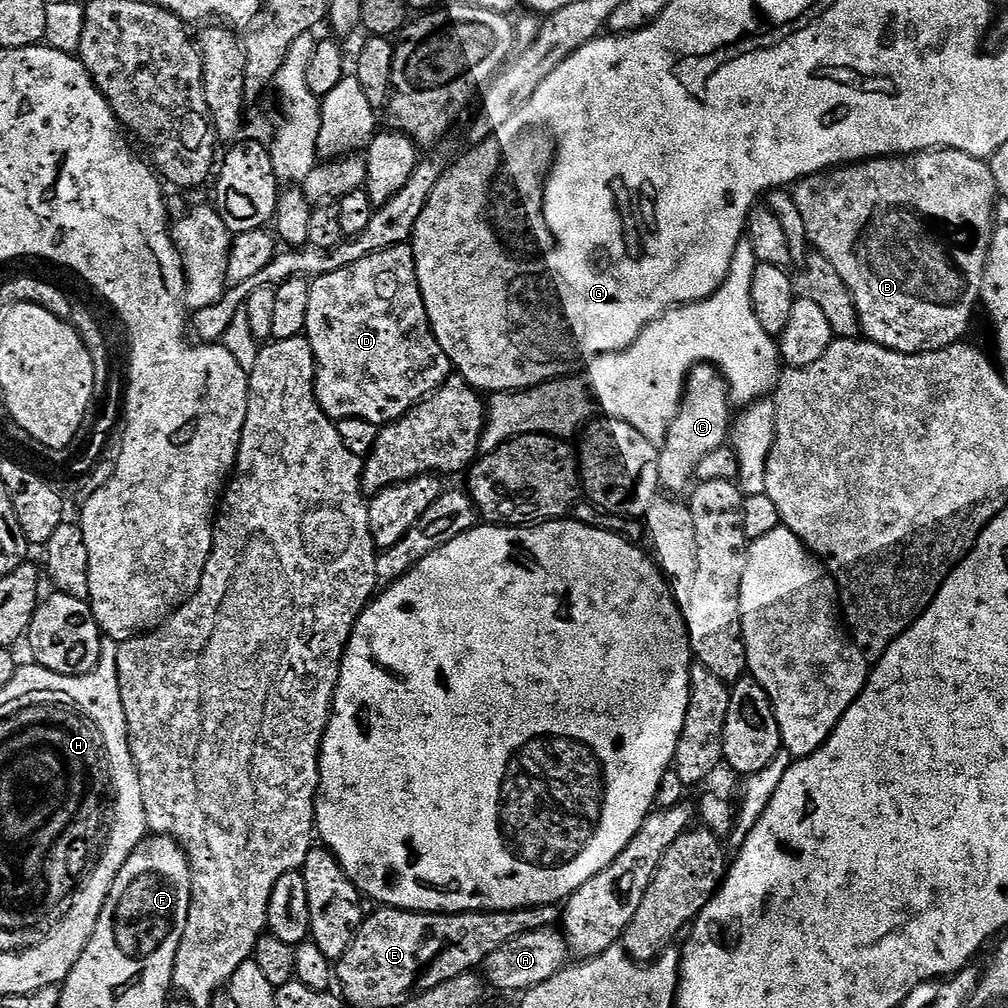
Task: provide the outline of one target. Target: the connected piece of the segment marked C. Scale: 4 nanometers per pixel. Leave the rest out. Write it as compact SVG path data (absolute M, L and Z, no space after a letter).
M696 364L684 385L680 413L676 415L676 421L670 426L668 437L663 440L660 448L660 483L667 491L668 488L672 491L669 493L687 493L697 479L696 471L698 466L702 466L706 454L714 454L714 450L729 443L729 429L734 419L734 408L732 410L731 407L730 389L724 375L716 369L715 364Z

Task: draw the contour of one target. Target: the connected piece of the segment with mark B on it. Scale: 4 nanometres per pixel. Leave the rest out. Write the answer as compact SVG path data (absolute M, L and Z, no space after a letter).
M933 150L837 166L796 181L794 195L798 214L802 214L802 222L806 222L806 234L811 247L827 258L830 266L834 266L834 270L842 278L842 282L846 282L846 286L852 291L854 306L860 319L860 331L873 344L881 344L892 352L905 352L907 356L913 356L916 352L937 352L949 348L963 337L960 335L968 328L968 312L964 308L956 307L968 288L968 280L974 279L975 276L977 279L983 273L984 262L988 258L989 236L994 227L994 181L991 171L980 164L983 163L977 157L968 156L965 152Z

